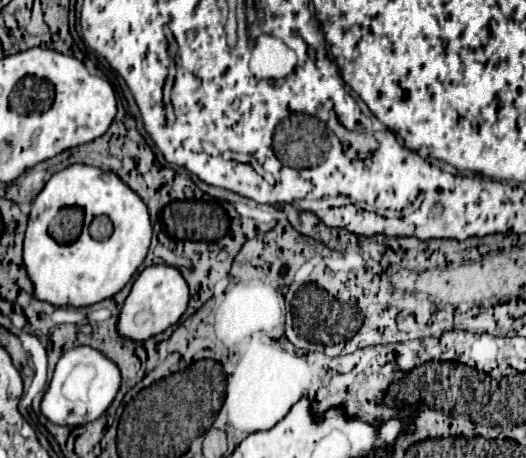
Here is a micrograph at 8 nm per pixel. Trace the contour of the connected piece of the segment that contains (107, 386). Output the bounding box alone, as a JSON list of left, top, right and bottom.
[41,346,121,426]

